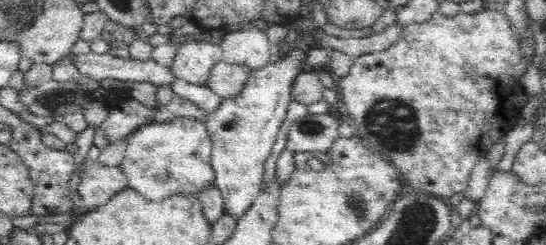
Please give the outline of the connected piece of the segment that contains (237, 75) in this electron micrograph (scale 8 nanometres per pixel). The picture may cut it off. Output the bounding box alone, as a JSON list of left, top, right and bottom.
[203,60,251,99]

